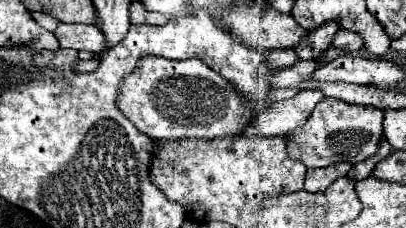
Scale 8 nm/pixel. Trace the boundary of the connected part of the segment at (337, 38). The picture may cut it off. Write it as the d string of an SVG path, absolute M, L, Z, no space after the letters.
M338 30L330 42L330 46L346 50L346 52L356 52L362 48L362 38L350 30Z

